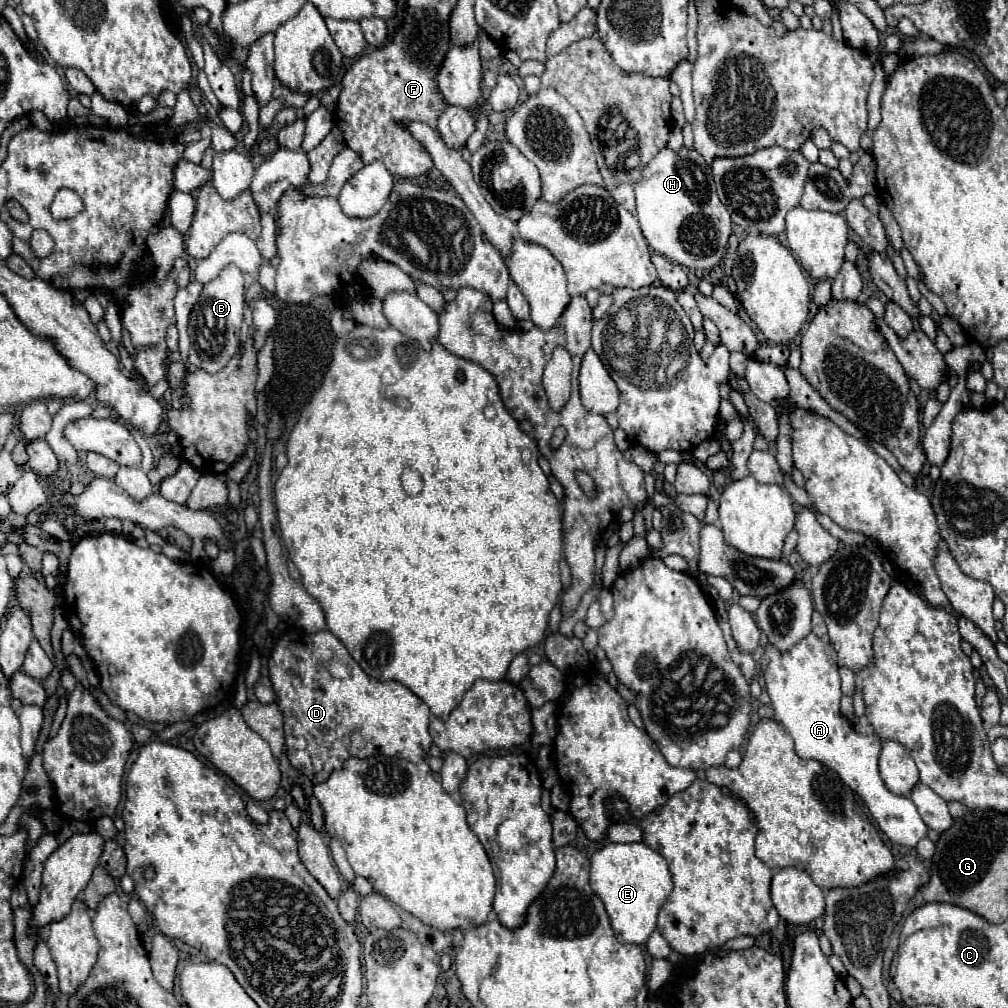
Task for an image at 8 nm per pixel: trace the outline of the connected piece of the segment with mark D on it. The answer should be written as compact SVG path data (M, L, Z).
M300 628L288 630L274 646L268 660L268 676L278 696L278 706L284 714L286 754L294 768L302 770L312 784L324 782L334 770L340 770L350 756L368 758L374 752L384 756L398 756L410 762L428 758L432 738L428 734L430 708L400 682L378 682L370 678L348 654L344 644L328 630L306 634Z

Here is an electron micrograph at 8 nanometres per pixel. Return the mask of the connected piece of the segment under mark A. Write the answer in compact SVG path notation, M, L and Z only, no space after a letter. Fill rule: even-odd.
M810 632L790 652L778 652L772 644L768 644L762 654L762 674L776 714L774 718L792 736L796 754L800 758L818 760L836 770L842 782L864 798L880 830L892 842L906 848L916 848L916 844L926 838L928 826L922 822L914 802L908 796L898 796L884 786L878 774L878 756L882 750L880 736L854 732L850 722L844 718L840 710L842 690L838 662L830 642Z

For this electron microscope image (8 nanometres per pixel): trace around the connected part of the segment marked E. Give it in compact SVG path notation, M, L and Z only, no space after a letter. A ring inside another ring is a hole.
M608 842L604 848L594 852L590 860L592 860L590 886L604 902L616 938L620 942L644 946L650 934L656 930L658 910L662 908L662 904L666 902L674 888L666 860L644 842L632 844Z

